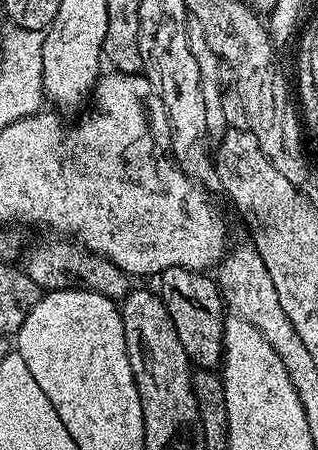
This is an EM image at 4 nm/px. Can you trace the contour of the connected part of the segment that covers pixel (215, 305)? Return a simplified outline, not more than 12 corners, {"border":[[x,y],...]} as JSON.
{"border":[[169,268],[156,291],[195,369],[222,363],[227,313],[206,272]]}

